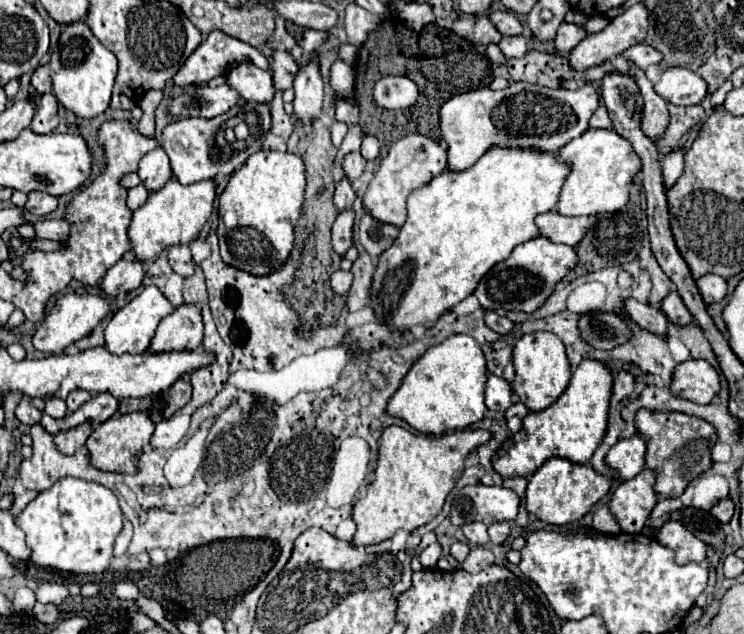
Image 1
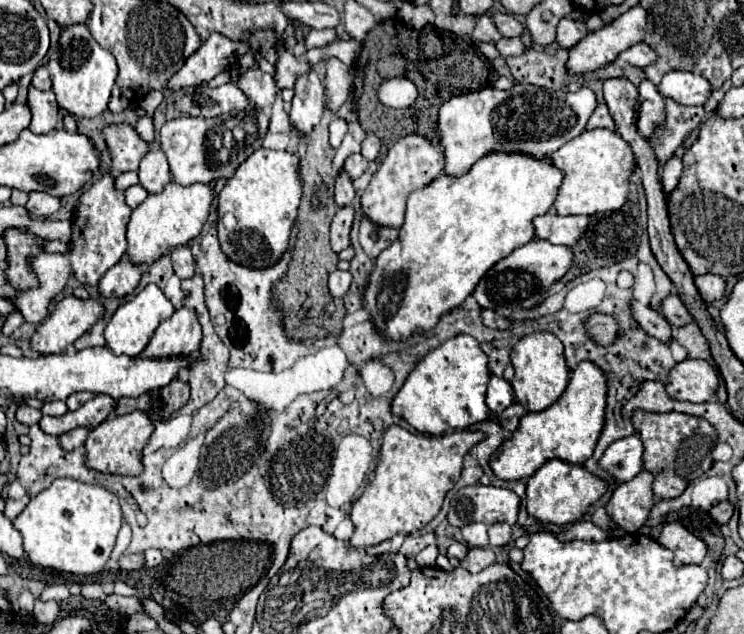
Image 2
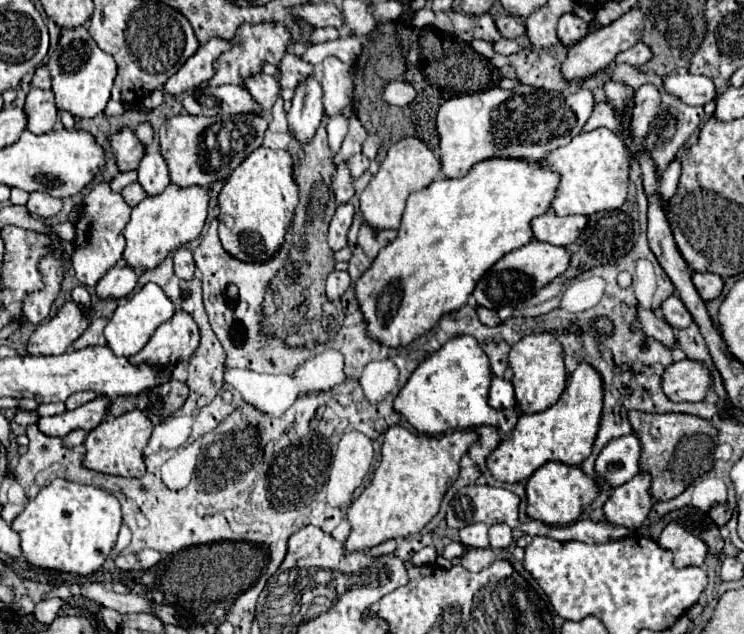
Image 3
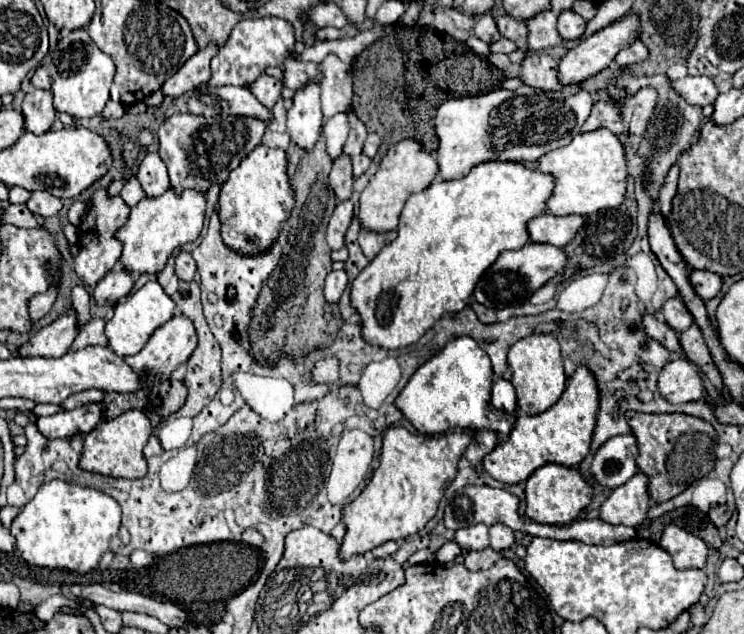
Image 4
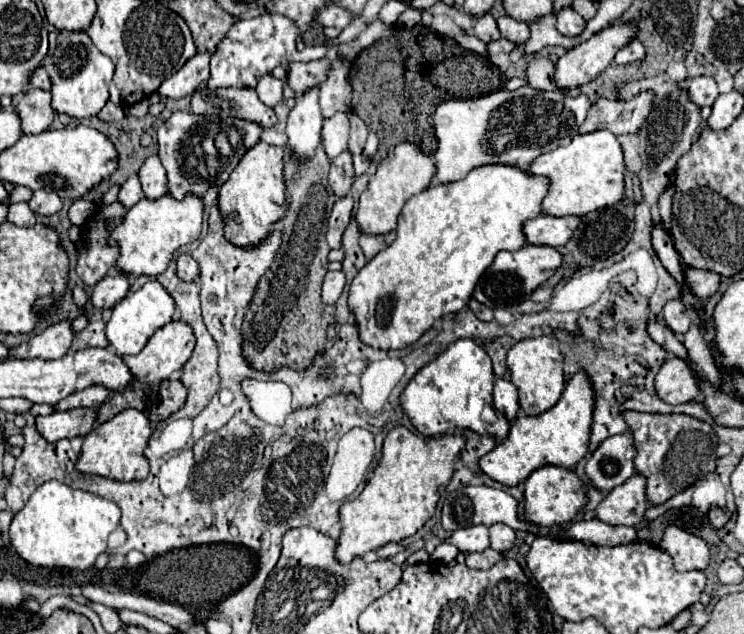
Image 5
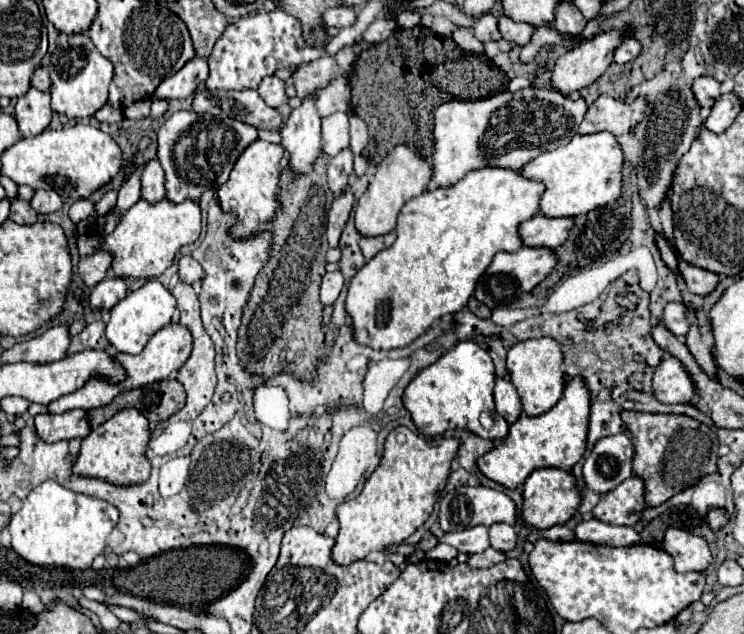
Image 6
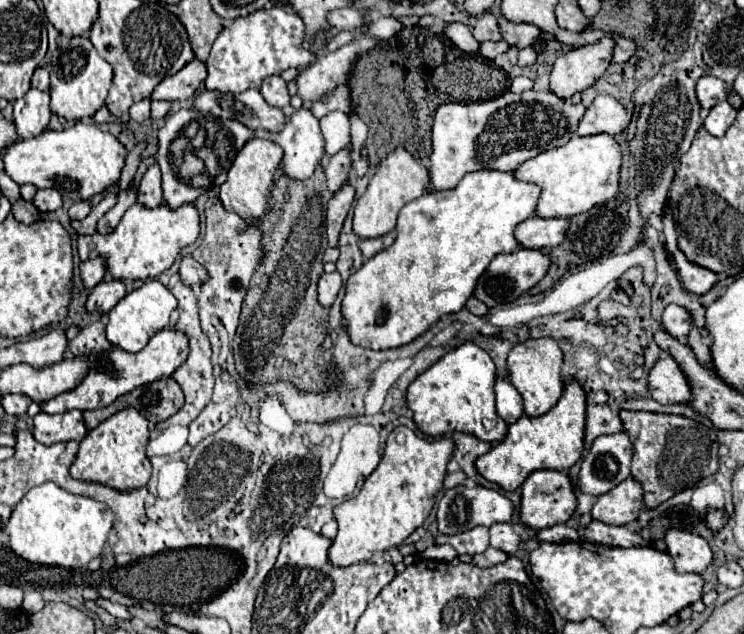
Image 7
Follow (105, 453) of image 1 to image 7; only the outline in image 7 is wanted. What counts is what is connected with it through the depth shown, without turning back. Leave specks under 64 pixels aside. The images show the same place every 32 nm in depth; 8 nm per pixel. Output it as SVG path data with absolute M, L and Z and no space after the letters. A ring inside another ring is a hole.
M134 408L116 412L114 416L106 418L84 436L76 460L70 466L70 476L74 480L104 484L108 488L116 488L118 492L130 492L142 488L144 484L148 484L152 474L150 460L146 458L148 434L150 434L148 420L140 416L140 412L136 412Z

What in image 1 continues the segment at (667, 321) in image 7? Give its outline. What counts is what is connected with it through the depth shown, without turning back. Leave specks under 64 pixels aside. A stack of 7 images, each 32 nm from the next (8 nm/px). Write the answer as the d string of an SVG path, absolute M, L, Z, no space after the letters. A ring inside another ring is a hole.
M670 292L664 300L662 300L662 306L660 310L666 314L666 318L676 324L676 326L686 326L690 322L694 322L692 314L688 312L688 308L684 306L684 302L680 300L680 294L678 292Z

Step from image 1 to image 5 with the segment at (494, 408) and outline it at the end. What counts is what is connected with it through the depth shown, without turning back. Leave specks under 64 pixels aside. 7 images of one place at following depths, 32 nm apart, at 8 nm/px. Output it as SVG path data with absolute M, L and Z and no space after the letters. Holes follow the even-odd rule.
M496 378L496 382L494 382L494 408L498 412L502 412L510 422L516 420L520 404L518 404L516 386L510 380Z

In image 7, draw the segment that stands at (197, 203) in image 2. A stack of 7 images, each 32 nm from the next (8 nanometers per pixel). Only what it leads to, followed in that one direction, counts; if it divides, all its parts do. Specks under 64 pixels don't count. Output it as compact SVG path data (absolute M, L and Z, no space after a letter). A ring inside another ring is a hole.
M134 204L124 212L118 226L110 234L78 236L80 260L90 260L102 256L106 260L106 270L114 280L146 280L168 270L180 250L190 246L200 232L198 212L192 204L184 204L178 210L170 210L166 204L150 210L142 204Z

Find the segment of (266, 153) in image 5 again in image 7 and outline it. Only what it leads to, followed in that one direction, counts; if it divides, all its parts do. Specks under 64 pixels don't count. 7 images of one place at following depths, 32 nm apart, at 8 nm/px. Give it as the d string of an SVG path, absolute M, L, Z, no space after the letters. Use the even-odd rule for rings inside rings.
M252 138L244 148L236 154L236 160L232 162L228 170L228 180L220 186L220 200L226 210L232 210L240 214L244 220L252 220L262 216L268 210L268 188L274 182L274 170L278 170L278 164L282 160L282 148L264 138Z

